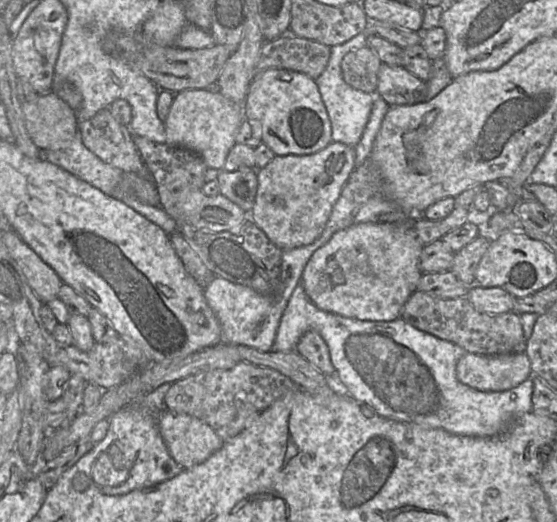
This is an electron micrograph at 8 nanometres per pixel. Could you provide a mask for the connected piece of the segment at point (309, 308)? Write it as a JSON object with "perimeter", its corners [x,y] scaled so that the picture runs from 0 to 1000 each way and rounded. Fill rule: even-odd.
{"perimeter":[[[539,540],[508,598],[485,674],[530,672],[539,648],[557,632],[571,636],[585,655],[603,726],[621,743],[623,753],[689,801],[740,808],[763,820],[795,822],[819,833],[887,837],[914,824],[928,799],[955,787],[953,724],[905,749],[864,749],[847,743],[826,732],[819,718],[820,693],[837,678],[829,665],[756,634],[720,607],[706,615],[662,615],[580,596],[551,567]]]}

